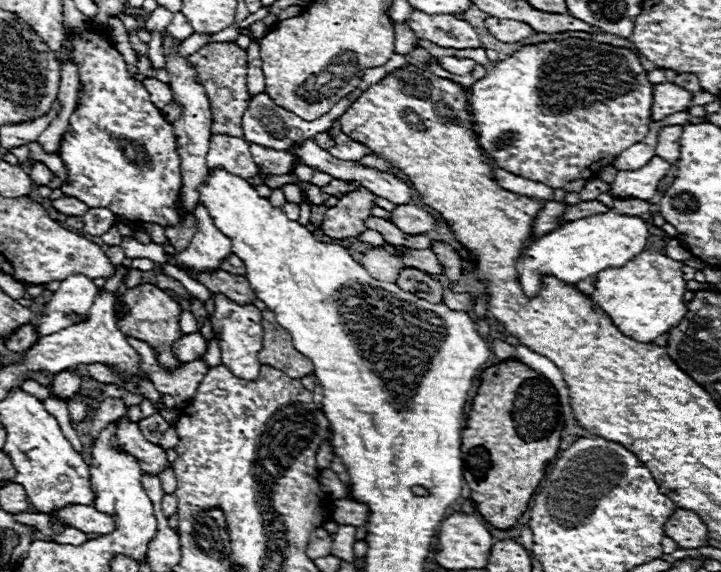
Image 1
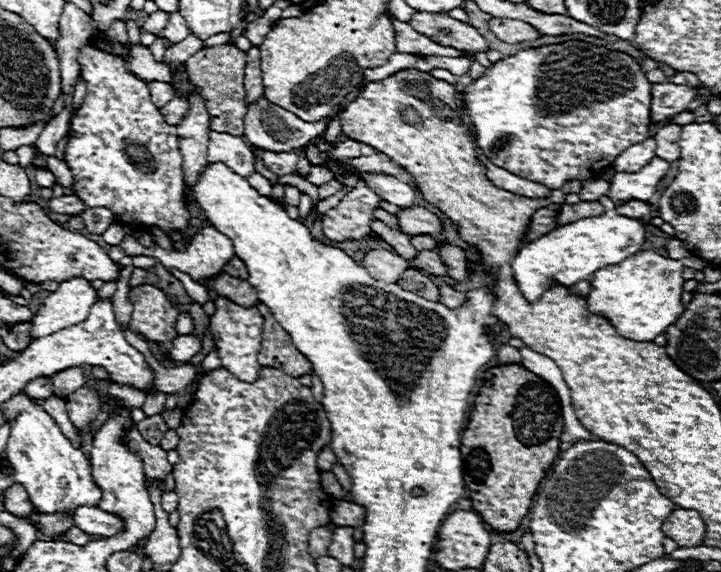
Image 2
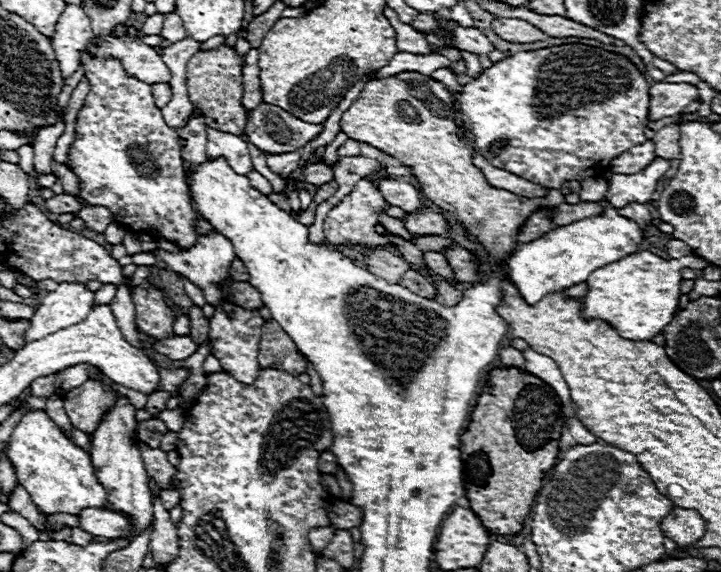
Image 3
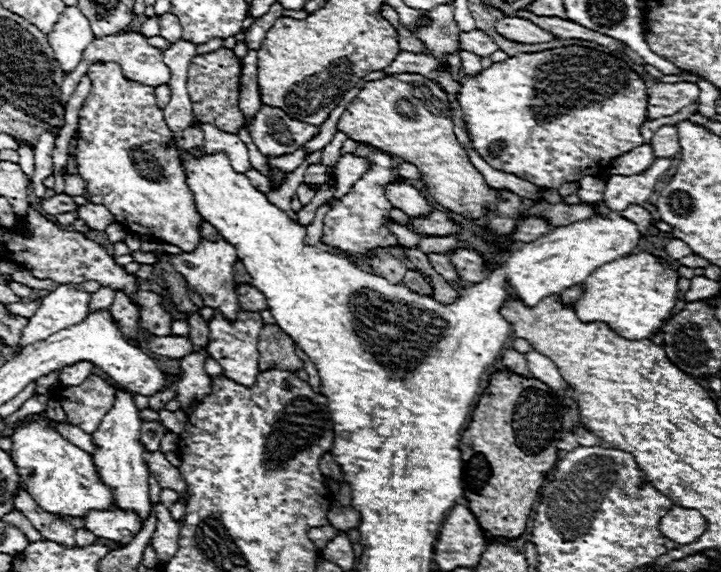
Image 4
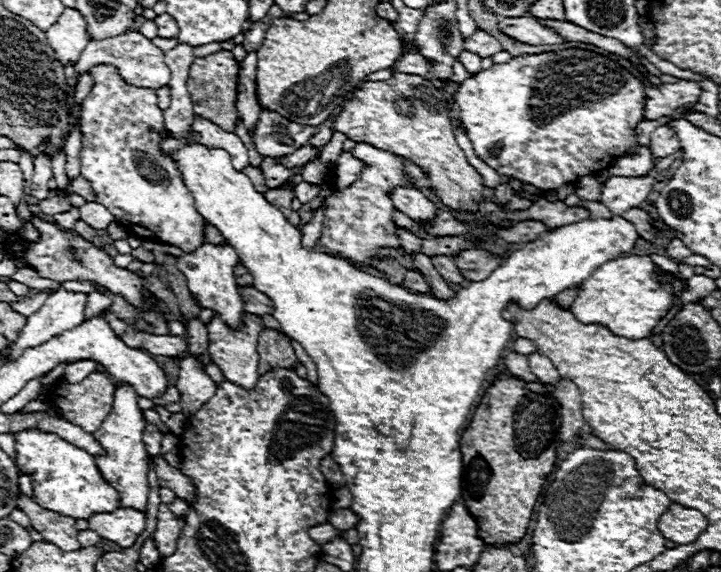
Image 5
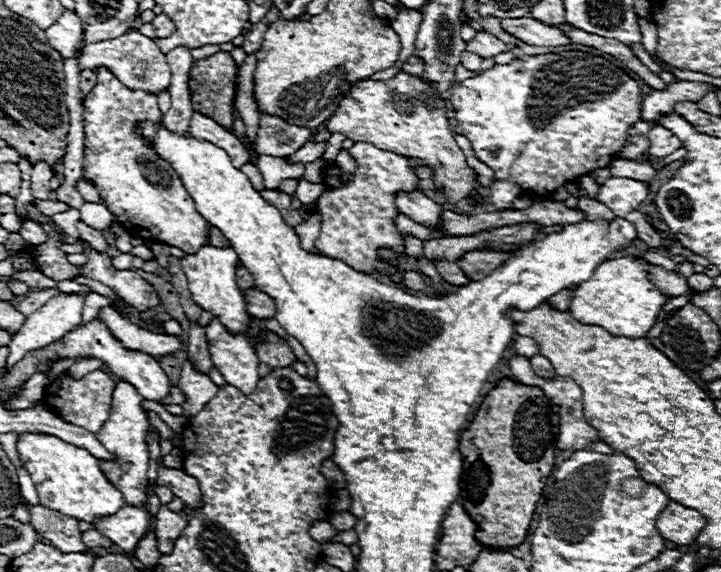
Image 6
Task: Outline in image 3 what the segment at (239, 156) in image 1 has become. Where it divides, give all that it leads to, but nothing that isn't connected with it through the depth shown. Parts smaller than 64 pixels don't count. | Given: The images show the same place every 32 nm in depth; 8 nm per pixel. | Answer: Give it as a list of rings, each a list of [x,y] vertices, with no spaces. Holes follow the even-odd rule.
[[[208,128],[208,148],[206,154],[210,160],[214,158],[224,158],[228,162],[228,166],[238,172],[238,174],[248,174],[252,172],[252,158],[250,158],[250,150],[248,144],[234,134],[226,134],[226,132],[218,132]]]

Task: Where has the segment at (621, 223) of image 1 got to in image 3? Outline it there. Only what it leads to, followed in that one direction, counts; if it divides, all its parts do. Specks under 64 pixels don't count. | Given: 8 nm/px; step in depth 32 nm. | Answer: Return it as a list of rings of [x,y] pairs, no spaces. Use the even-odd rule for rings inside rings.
[[[610,208],[602,216],[592,216],[568,226],[558,226],[534,242],[522,244],[510,258],[510,280],[514,282],[522,298],[528,304],[534,304],[550,292],[584,282],[594,270],[606,264],[636,254],[642,240],[642,228],[634,220],[620,216],[614,208]]]

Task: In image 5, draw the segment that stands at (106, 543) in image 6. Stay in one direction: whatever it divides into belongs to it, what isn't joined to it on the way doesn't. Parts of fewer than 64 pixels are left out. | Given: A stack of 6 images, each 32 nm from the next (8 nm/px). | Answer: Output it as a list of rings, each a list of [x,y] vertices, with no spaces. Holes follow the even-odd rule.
[[[80,530],[78,532],[78,542],[82,546],[98,546],[102,542],[102,538],[98,538],[96,532],[90,532],[90,530]]]

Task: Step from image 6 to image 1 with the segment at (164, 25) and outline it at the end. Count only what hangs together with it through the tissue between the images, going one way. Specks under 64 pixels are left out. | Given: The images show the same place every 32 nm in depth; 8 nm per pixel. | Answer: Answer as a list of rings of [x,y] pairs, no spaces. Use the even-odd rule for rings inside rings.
[[[176,12],[176,14],[174,14],[174,18],[172,18],[172,22],[168,24],[166,32],[168,32],[170,36],[178,38],[178,40],[186,40],[190,34],[194,34],[194,30],[190,28],[188,18],[182,16],[182,12]]]

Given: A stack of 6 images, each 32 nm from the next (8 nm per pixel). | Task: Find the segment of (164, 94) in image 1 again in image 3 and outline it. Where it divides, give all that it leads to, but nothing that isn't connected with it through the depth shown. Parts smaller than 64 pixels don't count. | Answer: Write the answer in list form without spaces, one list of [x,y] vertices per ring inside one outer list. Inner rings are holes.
[[[154,84],[152,86],[152,96],[154,96],[154,102],[156,102],[158,108],[166,106],[170,102],[170,98],[172,98],[170,84]]]

